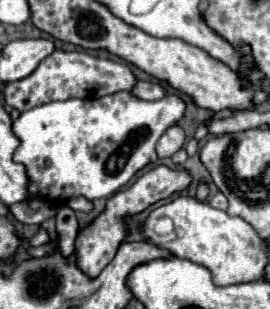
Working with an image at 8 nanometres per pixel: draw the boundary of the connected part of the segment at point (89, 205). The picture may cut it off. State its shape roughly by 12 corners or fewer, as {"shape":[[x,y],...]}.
{"shape":[[69,198],[67,206],[75,212],[91,212],[93,202],[83,198]]}

